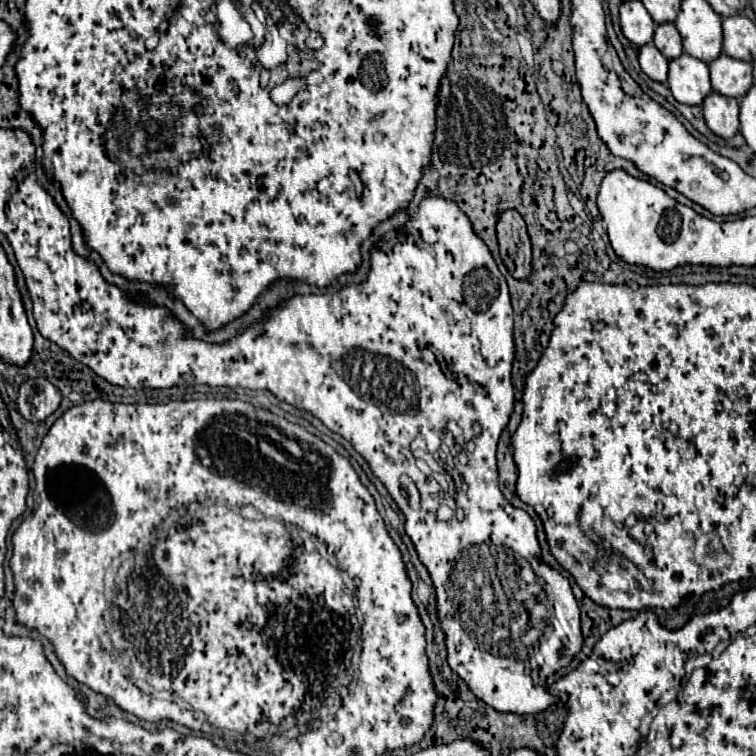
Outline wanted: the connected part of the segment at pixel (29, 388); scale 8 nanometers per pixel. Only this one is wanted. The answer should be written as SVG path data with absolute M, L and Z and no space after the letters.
M32 378L20 386L16 408L24 420L38 424L60 406L60 400L60 392L46 378Z

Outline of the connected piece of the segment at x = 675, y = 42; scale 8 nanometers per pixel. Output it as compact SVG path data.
M660 24L654 32L654 46L668 58L674 60L682 54L682 38L674 24Z

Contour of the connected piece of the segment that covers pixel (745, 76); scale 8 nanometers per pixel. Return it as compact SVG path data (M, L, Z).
M722 54L714 62L710 62L708 68L712 76L712 88L722 96L740 100L740 96L744 96L744 92L748 92L748 88L752 88L754 84L750 62L734 60Z

